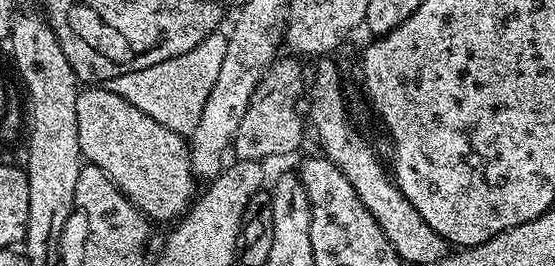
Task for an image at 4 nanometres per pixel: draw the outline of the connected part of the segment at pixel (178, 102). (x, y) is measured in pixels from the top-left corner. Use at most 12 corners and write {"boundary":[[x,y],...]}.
{"boundary":[[227,37],[106,83],[183,136],[199,126]]}

